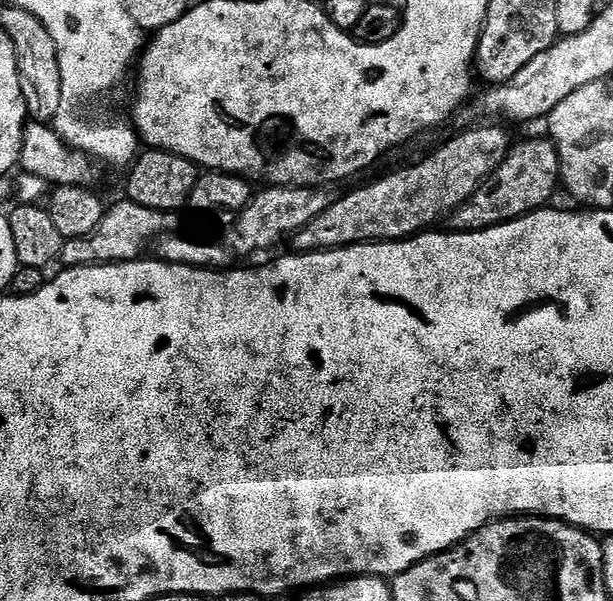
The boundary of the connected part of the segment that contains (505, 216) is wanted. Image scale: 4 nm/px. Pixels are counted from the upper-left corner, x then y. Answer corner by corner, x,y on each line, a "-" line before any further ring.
528,138
509,149
498,169
487,178
466,200
450,215
451,229
469,234
475,230
485,230
524,214
532,214
535,210
547,207
555,192
561,185
560,157
556,151
556,143
544,138

